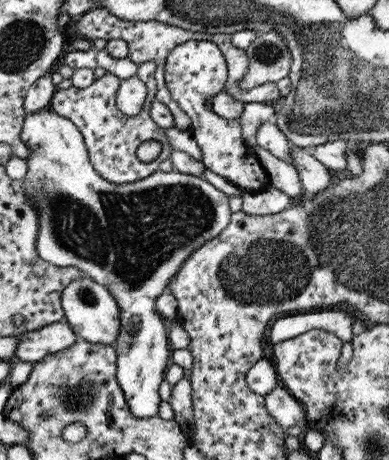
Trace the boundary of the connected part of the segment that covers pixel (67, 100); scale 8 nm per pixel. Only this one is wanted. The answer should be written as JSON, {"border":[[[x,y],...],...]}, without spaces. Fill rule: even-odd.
{"border":[[[151,60],[137,65],[136,80],[145,90],[145,97],[141,110],[135,116],[125,116],[115,108],[115,95],[120,79],[108,72],[96,78],[87,88],[53,91],[49,108],[63,117],[68,117],[79,129],[89,163],[95,172],[107,182],[123,184],[144,179],[156,171],[162,160],[169,159],[172,148],[167,142],[163,129],[157,126],[149,116],[149,106],[151,106],[156,92],[154,70],[155,63]],[[149,139],[157,140],[161,144],[161,152],[153,162],[141,162],[135,158],[135,149],[141,142]]]}

